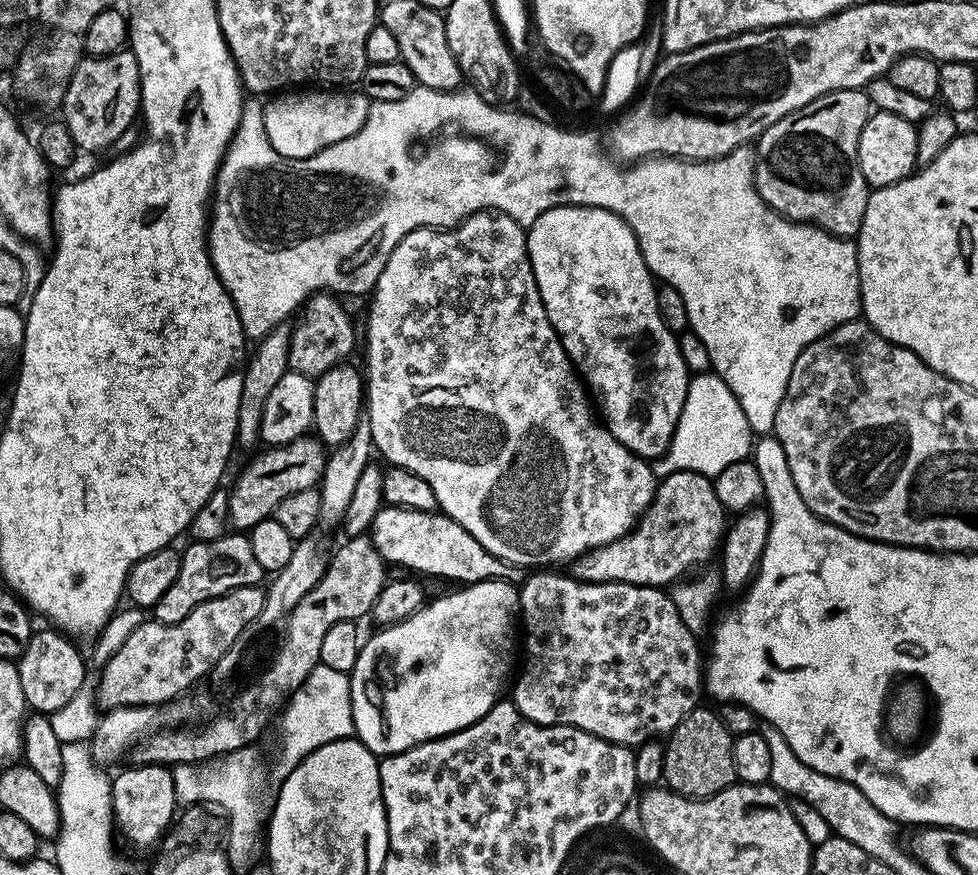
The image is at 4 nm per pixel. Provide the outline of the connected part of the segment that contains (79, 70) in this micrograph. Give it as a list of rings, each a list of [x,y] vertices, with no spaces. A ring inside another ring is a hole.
[[[130,50],[106,54],[105,56],[85,55],[78,62],[74,74],[70,78],[70,86],[66,86],[66,96],[62,105],[62,119],[66,130],[70,130],[70,138],[74,138],[77,149],[84,152],[100,152],[103,148],[115,145],[129,131],[132,123],[137,123],[140,110],[140,71],[138,58]]]

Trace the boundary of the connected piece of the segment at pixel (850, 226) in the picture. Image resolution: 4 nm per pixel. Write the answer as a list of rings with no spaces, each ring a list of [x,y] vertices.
[[[847,88],[822,94],[774,122],[754,144],[760,197],[786,220],[814,224],[832,236],[855,238],[870,191],[858,166],[858,138],[872,111],[867,91]]]

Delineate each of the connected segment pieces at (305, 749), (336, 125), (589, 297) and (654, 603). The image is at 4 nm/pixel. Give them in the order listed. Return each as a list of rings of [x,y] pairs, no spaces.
[[[322,663],[317,664],[299,688],[291,693],[278,724],[279,722],[280,764],[284,770],[295,768],[314,750],[318,750],[318,746],[349,739],[354,732],[352,681],[349,673],[330,670],[330,666]]]
[[[285,90],[269,100],[272,101],[263,105],[266,138],[270,138],[270,146],[274,146],[280,156],[291,160],[310,158],[326,146],[358,134],[368,117],[370,103],[359,90]]]
[[[560,204],[557,208],[551,208],[543,212],[527,229],[526,235],[528,237],[528,260],[532,263],[542,306],[546,306],[546,314],[558,334],[560,344],[572,359],[572,366],[576,369],[581,381],[586,385],[587,391],[597,401],[599,401],[598,399],[601,400],[598,408],[599,411],[600,408],[604,411],[604,416],[602,415],[603,423],[608,431],[614,434],[614,438],[618,438],[618,442],[622,442],[622,446],[626,446],[635,456],[645,458],[663,456],[670,446],[672,435],[678,426],[678,418],[682,414],[682,406],[686,402],[690,373],[680,353],[680,341],[677,333],[671,332],[662,322],[662,314],[658,314],[658,302],[656,301],[658,284],[642,258],[642,250],[638,246],[638,238],[634,234],[634,230],[630,230],[628,223],[610,210]]]
[[[540,570],[537,576],[532,576],[528,581],[525,579],[519,585],[520,611],[519,619],[522,621],[522,660],[524,665],[519,665],[518,675],[511,685],[510,699],[516,709],[535,724],[565,724],[586,730],[598,738],[608,740],[611,744],[623,744],[633,750],[641,744],[655,741],[657,738],[667,737],[686,714],[690,714],[701,703],[702,696],[702,652],[700,656],[700,644],[698,639],[687,629],[678,610],[675,609],[667,591],[660,588],[650,588],[639,584],[590,584],[575,578],[569,579],[567,575],[559,576],[556,570]]]

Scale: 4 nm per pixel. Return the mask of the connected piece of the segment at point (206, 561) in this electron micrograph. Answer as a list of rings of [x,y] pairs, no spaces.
[[[225,534],[217,540],[198,540],[189,545],[180,557],[178,578],[174,578],[170,590],[166,590],[156,603],[154,618],[160,624],[182,622],[182,618],[186,618],[186,614],[202,602],[218,598],[230,590],[257,586],[261,583],[260,579],[265,579],[266,573],[254,558],[247,535]]]

